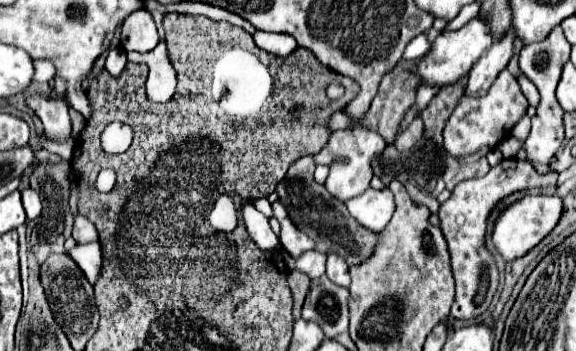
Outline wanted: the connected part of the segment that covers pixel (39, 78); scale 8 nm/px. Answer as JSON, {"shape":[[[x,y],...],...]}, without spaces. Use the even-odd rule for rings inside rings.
{"shape":[[[36,60],[36,74],[34,74],[36,82],[50,82],[54,74],[56,74],[54,64],[50,60]]]}

